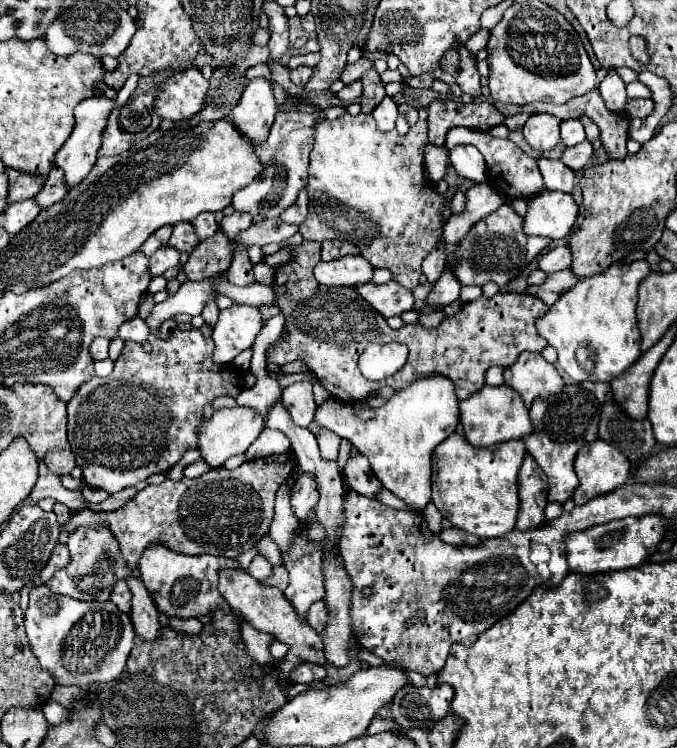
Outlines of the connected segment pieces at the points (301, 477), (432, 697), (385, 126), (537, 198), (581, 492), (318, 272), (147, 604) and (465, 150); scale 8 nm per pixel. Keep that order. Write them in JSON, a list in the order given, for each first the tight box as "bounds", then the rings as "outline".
[{"bounds":[292,471,318,523],"outline":[[[300,471],[296,477],[296,485],[292,489],[292,511],[302,523],[310,509],[318,503],[318,483],[314,483],[314,475],[306,475]]]},{"bounds":[392,685,454,731],"outline":[[[404,685],[392,699],[392,715],[394,721],[404,727],[404,729],[424,729],[430,731],[448,711],[450,711],[450,701],[452,701],[454,689],[450,685],[438,685],[434,689],[430,687],[414,687],[414,685]]]},{"bounds":[372,97,398,131],"outline":[[[384,97],[378,103],[378,107],[372,111],[372,117],[376,119],[378,129],[390,131],[390,129],[394,129],[394,121],[398,117],[398,107],[396,107],[396,103],[390,97]]]},{"bounds":[524,191,578,239],"outline":[[[540,191],[528,201],[528,213],[524,217],[526,235],[538,235],[548,239],[564,239],[578,219],[578,205],[570,193],[562,191]]]},{"bounds":[574,439,630,505],"outline":[[[596,439],[582,447],[576,457],[576,475],[580,485],[574,491],[574,503],[584,505],[586,501],[614,491],[618,485],[630,479],[630,461],[616,447]]]},{"bounds":[314,255,374,287],"outline":[[[362,255],[342,257],[328,263],[320,261],[314,267],[314,277],[318,279],[318,283],[324,283],[328,287],[336,287],[336,285],[356,287],[360,283],[370,281],[372,273],[374,273],[374,267]]]},{"bounds":[128,579,160,639],"outline":[[[130,579],[128,587],[132,591],[132,607],[130,607],[130,619],[134,623],[134,631],[142,639],[158,639],[160,621],[158,621],[158,609],[154,607],[152,595],[144,587],[140,579]]]},{"bounds":[450,145,488,183],"outline":[[[456,145],[450,151],[450,165],[456,169],[458,175],[482,183],[488,179],[486,163],[480,151],[474,145]]]}]

